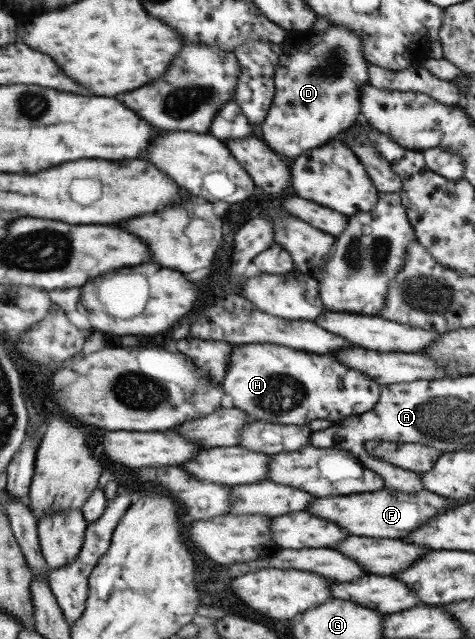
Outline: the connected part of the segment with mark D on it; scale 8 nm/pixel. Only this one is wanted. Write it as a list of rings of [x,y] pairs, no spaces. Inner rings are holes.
[[[332,25],[327,31],[315,33],[307,31],[305,33],[299,31],[289,31],[288,39],[282,45],[283,52],[280,54],[279,67],[276,73],[276,96],[274,97],[273,105],[269,110],[269,114],[265,122],[261,124],[263,141],[268,143],[269,148],[273,149],[281,157],[297,157],[299,158],[303,153],[316,148],[321,148],[323,145],[328,144],[332,140],[340,139],[347,129],[355,125],[363,115],[363,91],[364,85],[369,84],[371,81],[369,68],[371,65],[368,63],[367,58],[364,57],[364,41],[352,29],[343,29],[339,25]]]

